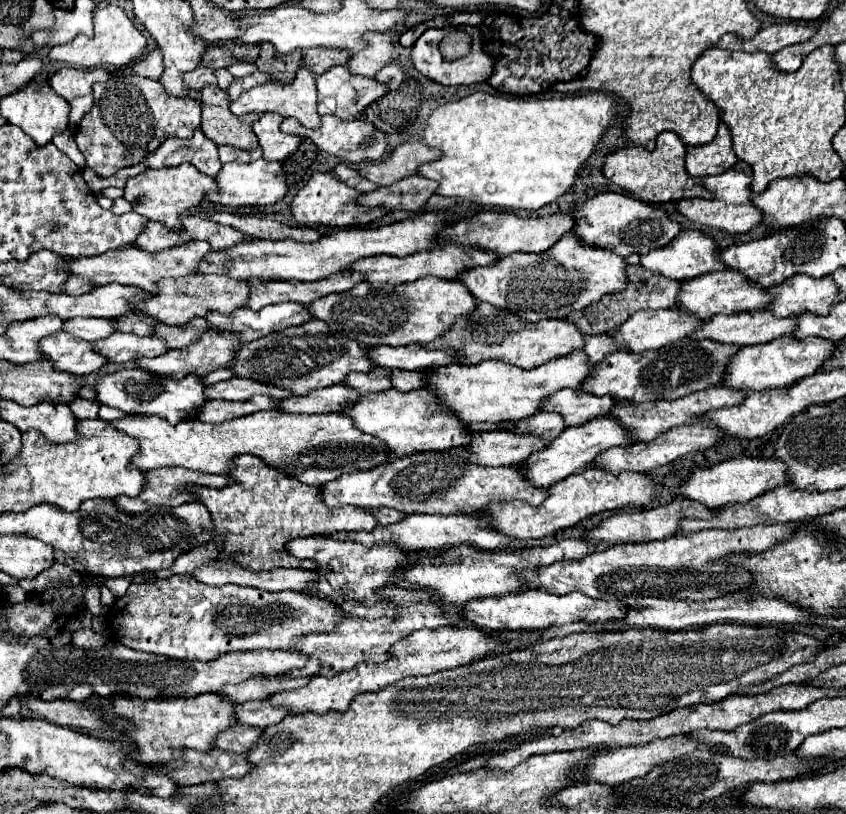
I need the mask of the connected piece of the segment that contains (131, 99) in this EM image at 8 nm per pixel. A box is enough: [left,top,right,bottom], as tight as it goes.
[76,75,200,177]

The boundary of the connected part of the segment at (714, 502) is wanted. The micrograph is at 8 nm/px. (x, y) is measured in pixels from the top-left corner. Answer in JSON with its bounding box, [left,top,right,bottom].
[678,457,790,507]

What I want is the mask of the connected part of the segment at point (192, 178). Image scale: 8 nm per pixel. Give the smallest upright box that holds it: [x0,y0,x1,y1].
[124,163,218,227]

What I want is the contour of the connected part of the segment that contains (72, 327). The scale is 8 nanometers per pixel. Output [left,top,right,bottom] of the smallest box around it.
[64,319,116,341]

